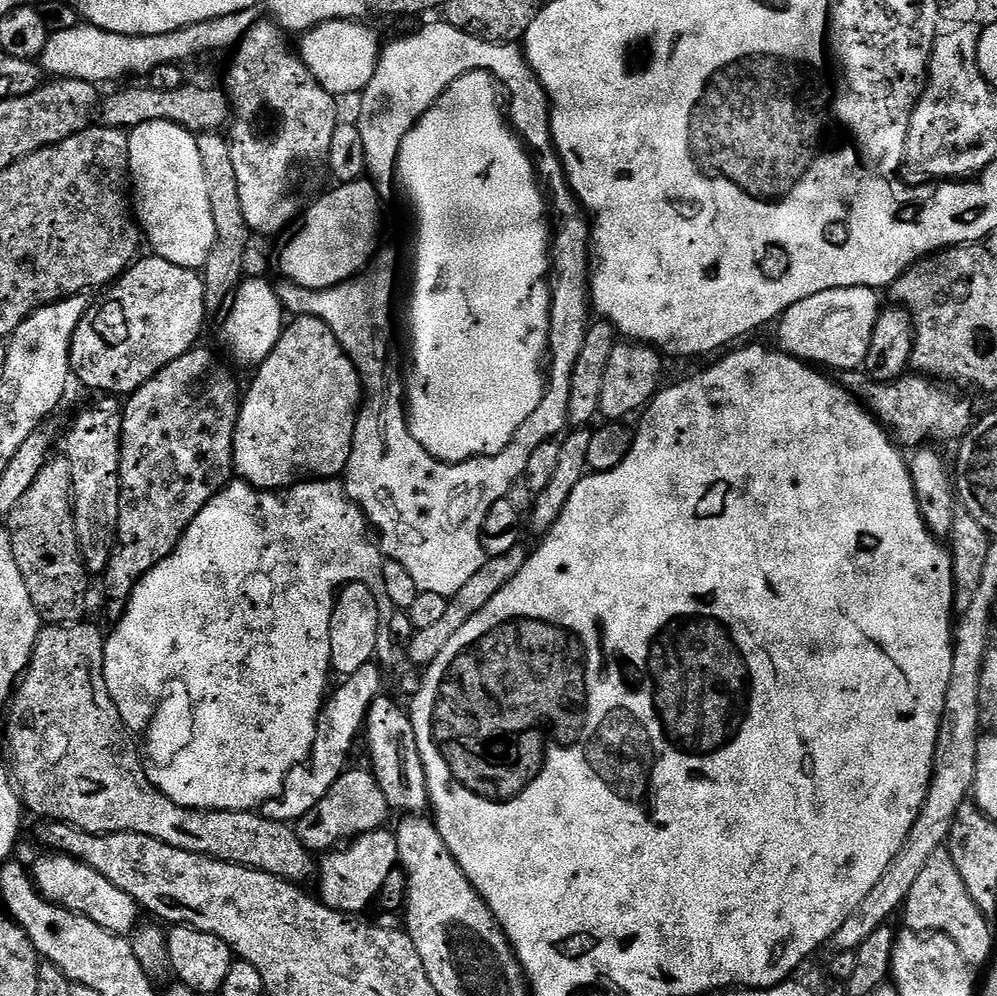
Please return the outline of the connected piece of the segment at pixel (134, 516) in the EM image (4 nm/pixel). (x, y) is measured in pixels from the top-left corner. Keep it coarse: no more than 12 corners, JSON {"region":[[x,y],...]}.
{"region":[[197,346],[127,400],[108,612],[233,483],[240,392]]}

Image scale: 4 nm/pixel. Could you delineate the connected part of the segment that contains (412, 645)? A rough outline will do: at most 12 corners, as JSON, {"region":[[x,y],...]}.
{"region":[[521,546],[485,559],[446,615],[407,641],[407,659],[433,664],[450,638],[518,575]]}

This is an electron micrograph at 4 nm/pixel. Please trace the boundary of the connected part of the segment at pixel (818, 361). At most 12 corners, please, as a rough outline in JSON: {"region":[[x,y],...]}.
{"region":[[875,288],[822,290],[778,321],[779,347],[859,369],[882,311]]}

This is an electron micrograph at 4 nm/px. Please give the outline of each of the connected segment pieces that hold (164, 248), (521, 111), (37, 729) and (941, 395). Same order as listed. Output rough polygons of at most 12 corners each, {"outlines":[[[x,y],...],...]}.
{"outlines":[[[131,129],[134,214],[153,253],[203,269],[216,227],[195,133]],[[452,24],[385,43],[361,127],[387,194],[402,138],[467,72],[512,95],[510,123],[552,152],[552,105],[516,44]],[[40,629],[10,701],[25,809],[283,880],[295,827],[178,806],[104,677],[105,633]],[[844,374],[904,450],[963,440],[978,419],[927,374]]]}

